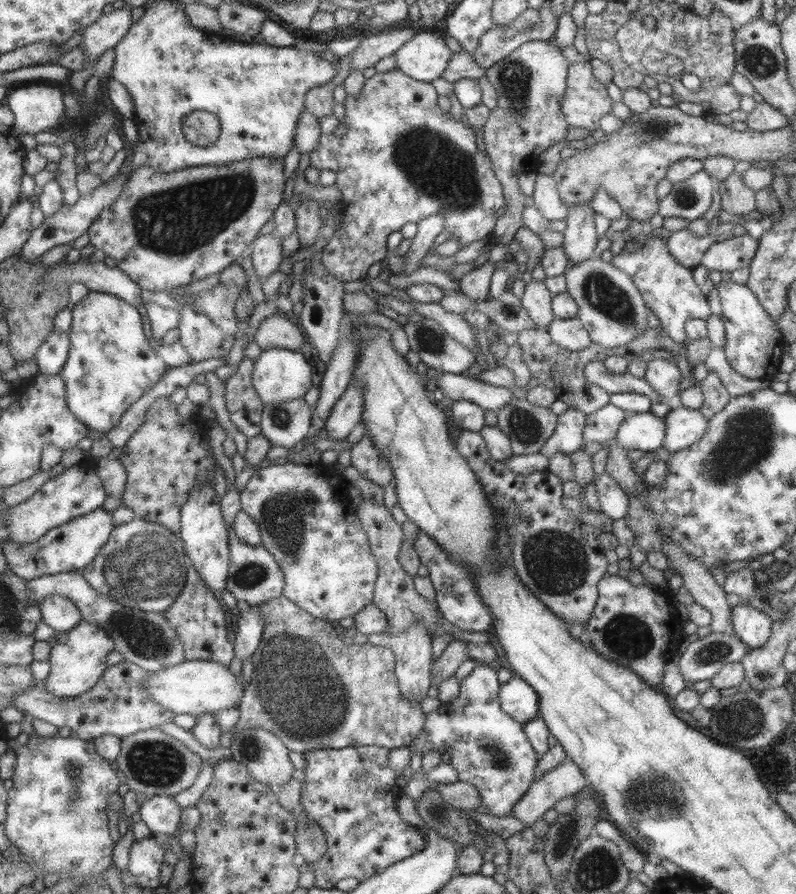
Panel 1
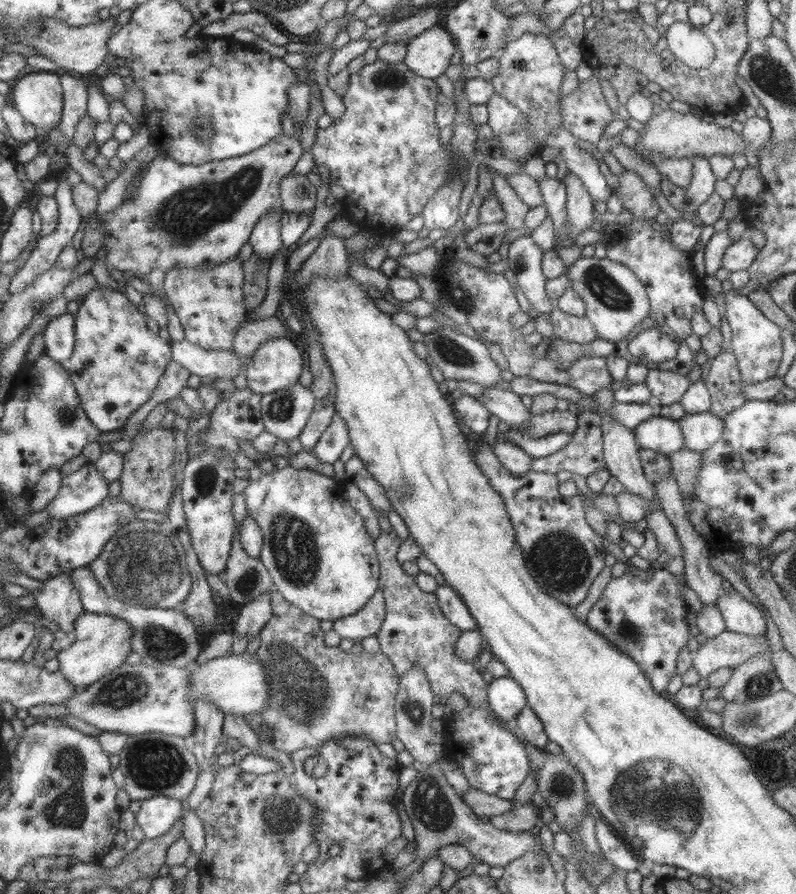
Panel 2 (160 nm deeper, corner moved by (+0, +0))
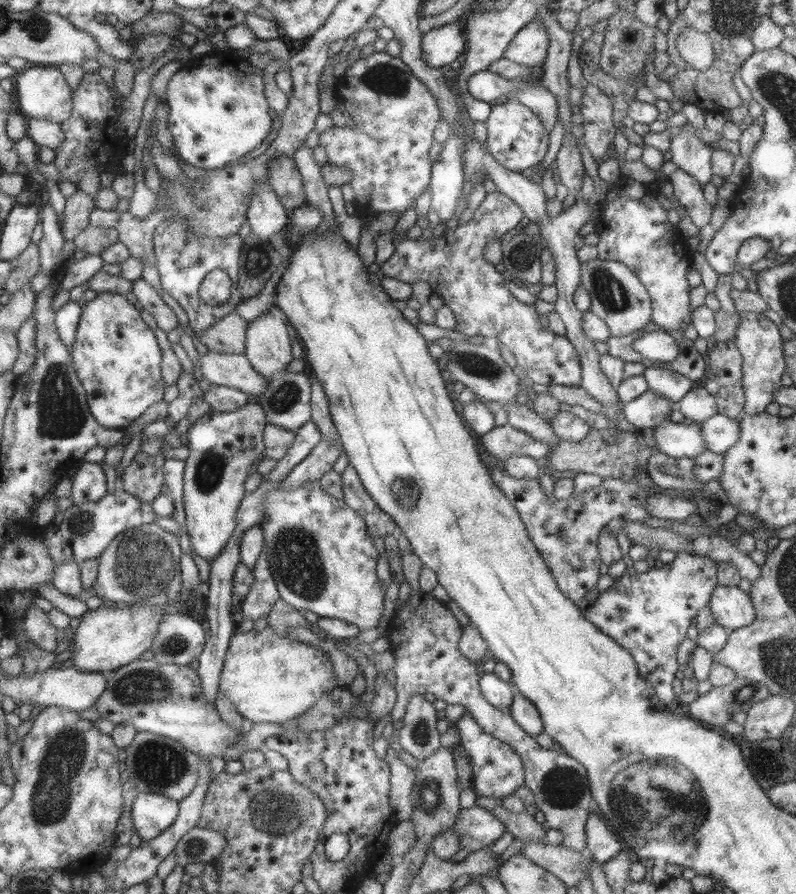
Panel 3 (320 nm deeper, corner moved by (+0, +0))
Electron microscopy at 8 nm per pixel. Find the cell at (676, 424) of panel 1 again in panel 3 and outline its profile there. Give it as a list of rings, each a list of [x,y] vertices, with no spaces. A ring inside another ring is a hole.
[[[717,413],[699,424],[708,450],[724,454],[731,448],[739,440],[739,421],[739,418],[729,418]]]

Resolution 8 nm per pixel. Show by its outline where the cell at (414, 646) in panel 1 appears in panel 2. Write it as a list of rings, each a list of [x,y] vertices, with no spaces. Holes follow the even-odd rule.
[[[412,664],[412,668],[400,677],[394,699],[394,714],[396,721],[395,737],[403,744],[403,749],[413,757],[413,761],[422,766],[435,763],[443,757],[444,736],[431,730],[431,707],[433,693],[423,671]]]

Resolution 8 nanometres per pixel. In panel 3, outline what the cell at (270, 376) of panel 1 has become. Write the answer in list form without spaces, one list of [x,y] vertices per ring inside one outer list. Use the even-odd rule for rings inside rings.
[[[273,305],[249,321],[245,329],[243,355],[257,374],[268,379],[287,371],[293,360],[285,318],[284,312]]]

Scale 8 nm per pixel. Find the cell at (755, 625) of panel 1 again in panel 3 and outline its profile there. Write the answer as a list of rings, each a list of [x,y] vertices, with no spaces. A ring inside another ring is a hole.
[[[717,583],[710,594],[708,607],[714,623],[730,629],[748,625],[755,618],[755,611],[750,596],[737,585],[723,586]]]

